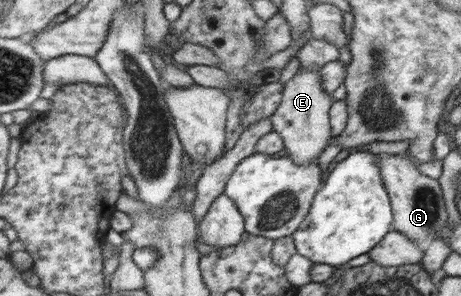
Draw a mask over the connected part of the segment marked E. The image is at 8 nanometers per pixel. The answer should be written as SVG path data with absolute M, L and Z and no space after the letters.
M302 68L283 85L282 97L279 106L268 118L270 127L283 142L283 151L296 165L318 163L318 155L326 147L332 131L328 127L328 107L330 97L324 92L321 85L319 69Z

